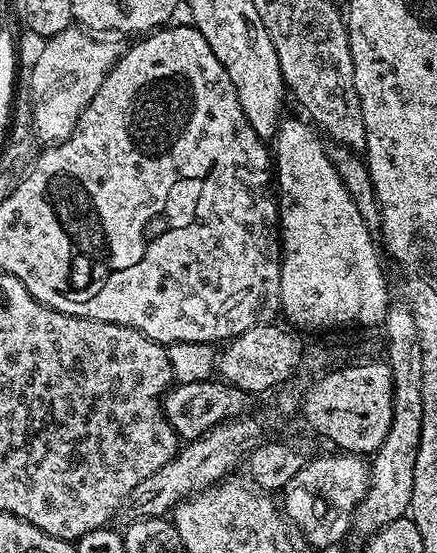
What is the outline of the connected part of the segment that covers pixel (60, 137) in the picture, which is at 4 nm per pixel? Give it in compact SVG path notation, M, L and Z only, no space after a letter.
M70 27L57 36L48 38L38 48L37 57L31 62L30 69L33 70L29 73L27 93L33 102L33 134L42 146L57 145L73 134L83 111L89 106L91 99L95 99L99 87L103 87L107 75L121 59L123 45L117 41L120 40L102 39L80 27Z

